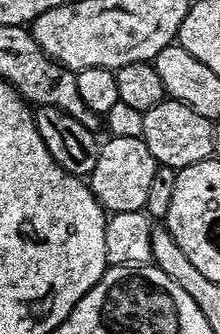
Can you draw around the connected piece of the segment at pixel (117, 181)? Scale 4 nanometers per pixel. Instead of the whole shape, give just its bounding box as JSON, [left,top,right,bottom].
[87,136,157,214]

